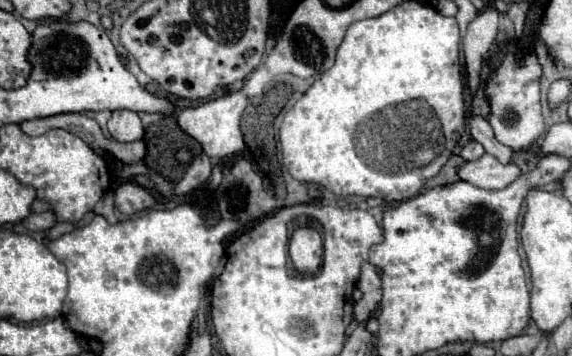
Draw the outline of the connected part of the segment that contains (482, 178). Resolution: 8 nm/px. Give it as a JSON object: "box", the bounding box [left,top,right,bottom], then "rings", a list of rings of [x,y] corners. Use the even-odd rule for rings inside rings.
{"box":[457,153,521,189],"rings":[[[485,153],[477,161],[469,161],[457,169],[459,177],[481,189],[505,189],[521,177],[521,169],[515,163],[499,163],[493,155]]]}

